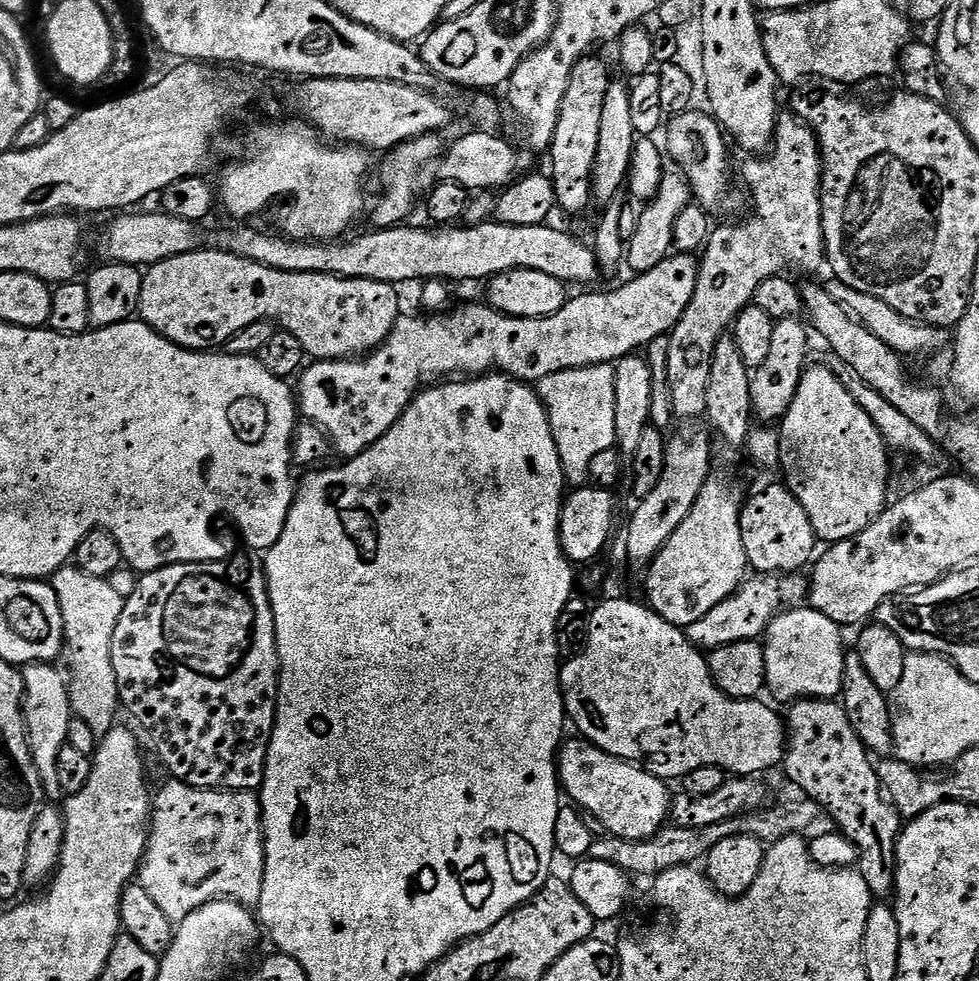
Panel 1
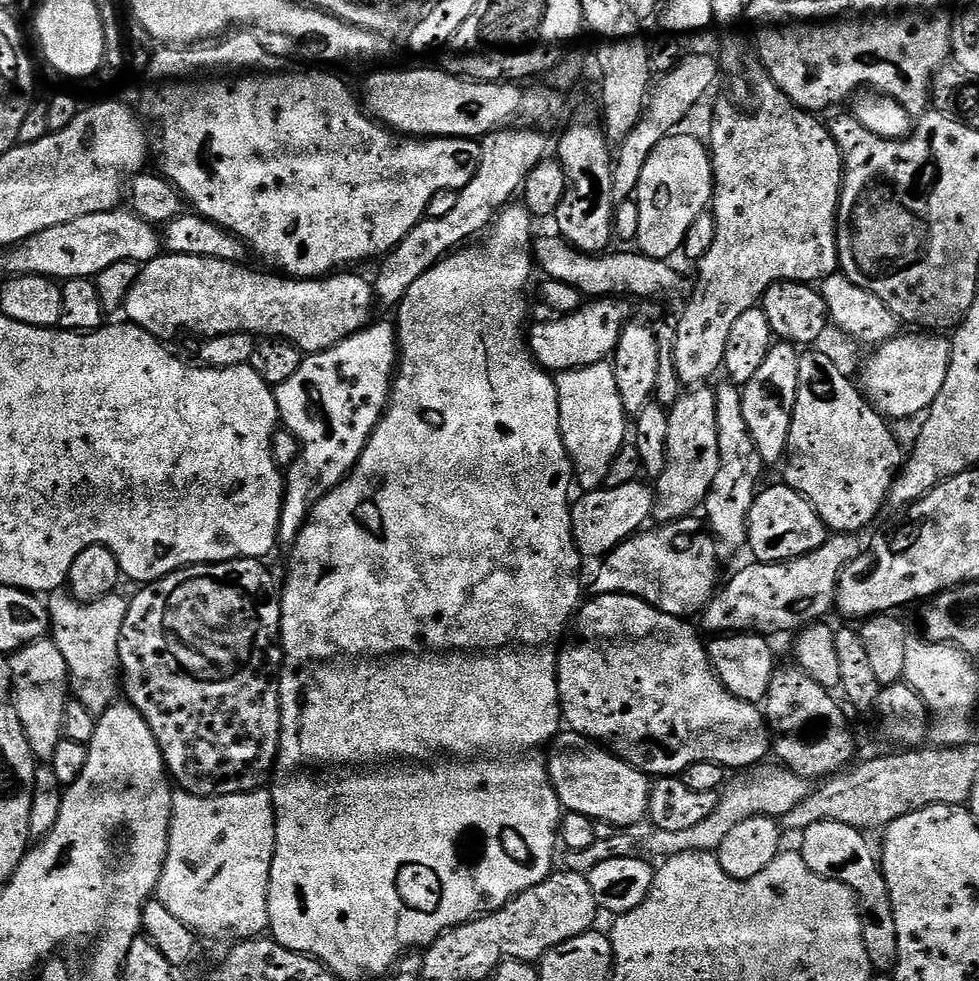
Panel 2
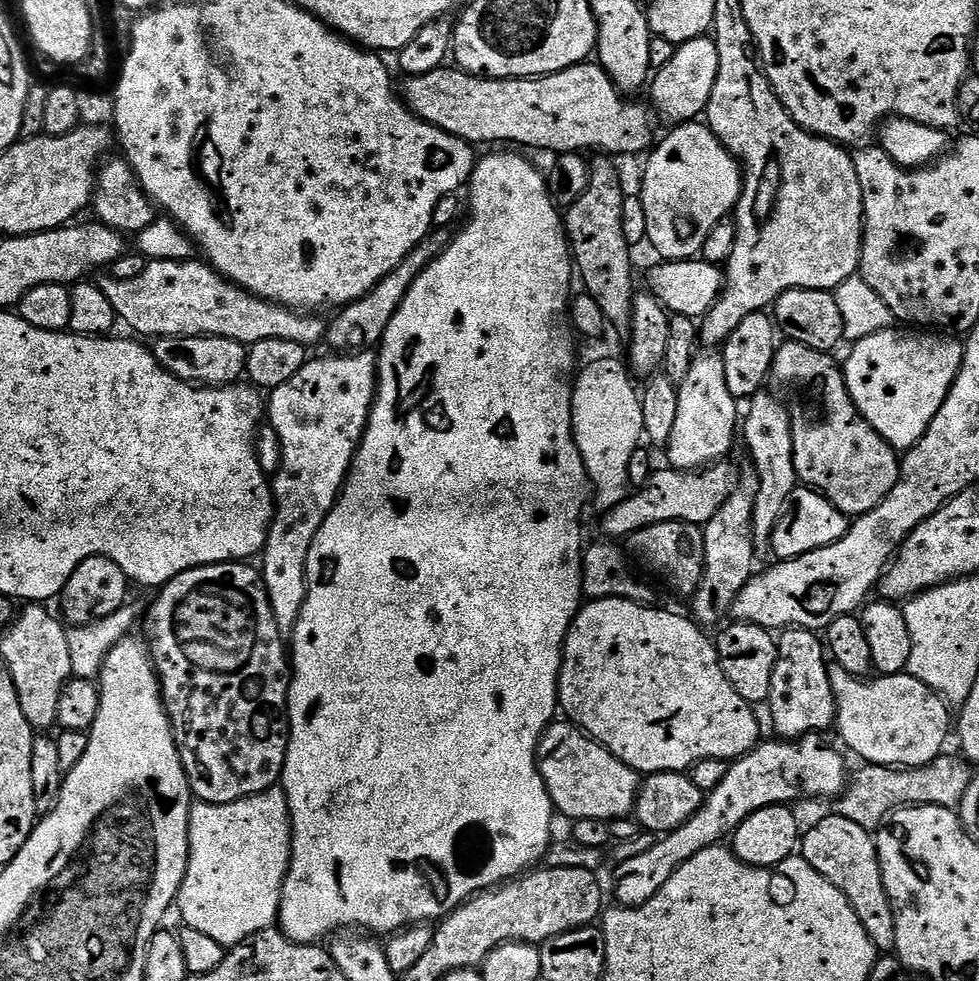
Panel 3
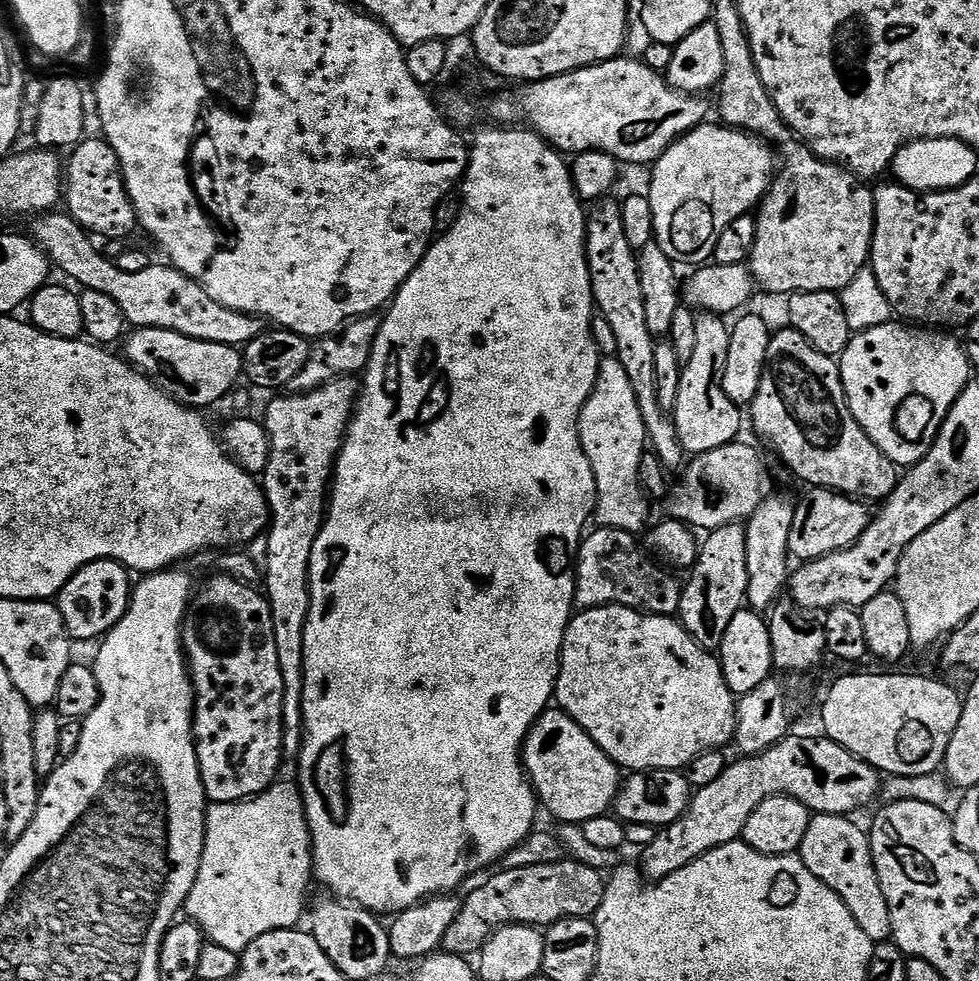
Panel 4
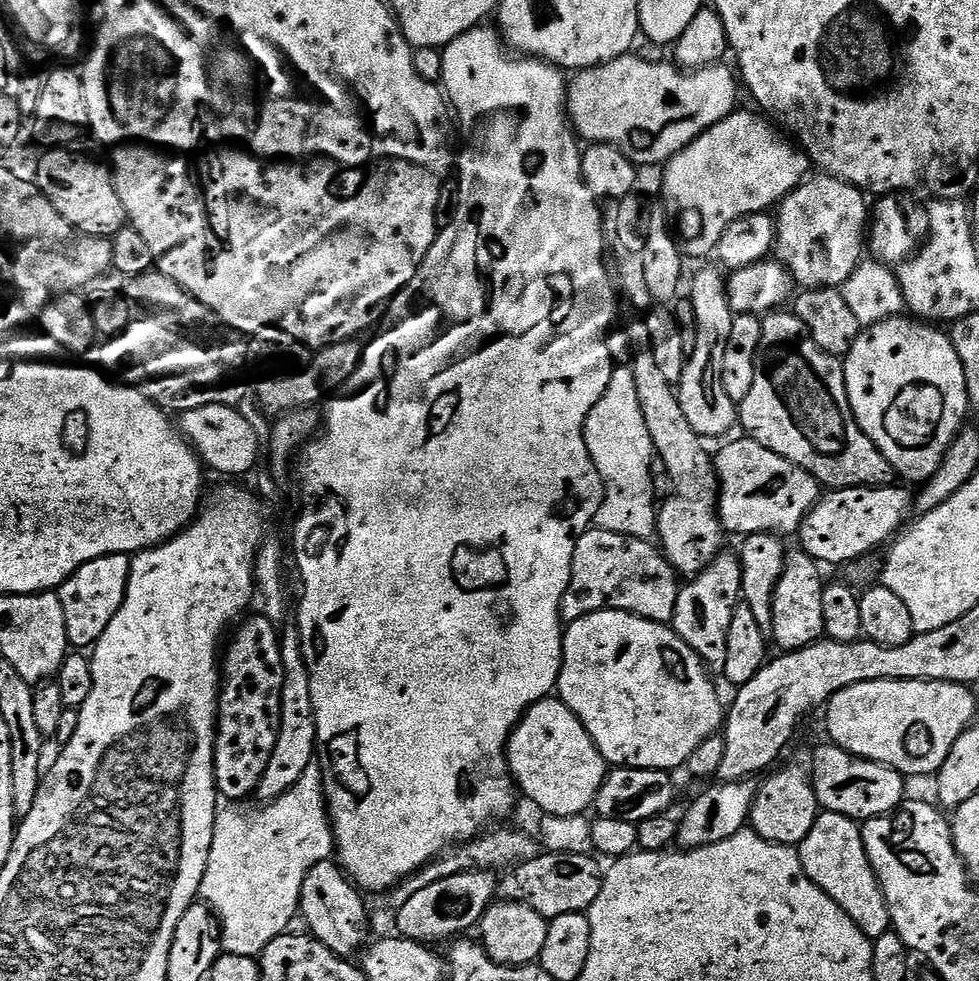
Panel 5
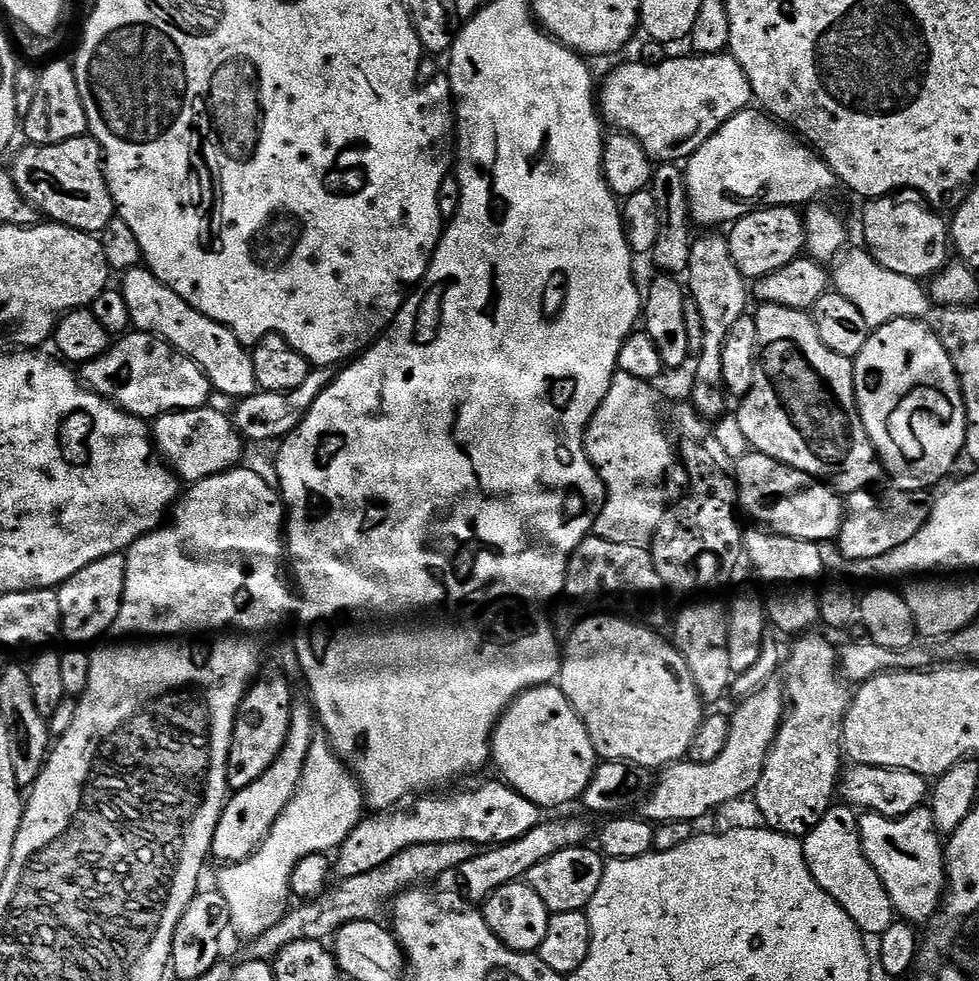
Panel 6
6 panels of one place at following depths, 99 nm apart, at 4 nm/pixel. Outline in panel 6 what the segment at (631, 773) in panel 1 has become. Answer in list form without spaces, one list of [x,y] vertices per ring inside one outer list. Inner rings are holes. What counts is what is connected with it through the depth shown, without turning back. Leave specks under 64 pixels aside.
[[[555,683],[543,684],[524,692],[500,717],[496,723],[496,731],[492,734],[491,763],[501,772],[503,783],[522,794],[530,802],[534,802],[542,810],[560,808],[563,804],[572,804],[583,797],[586,786],[590,786],[590,778],[594,778],[598,757],[594,750],[594,742],[590,742],[590,734],[578,718],[572,703],[566,694]]]

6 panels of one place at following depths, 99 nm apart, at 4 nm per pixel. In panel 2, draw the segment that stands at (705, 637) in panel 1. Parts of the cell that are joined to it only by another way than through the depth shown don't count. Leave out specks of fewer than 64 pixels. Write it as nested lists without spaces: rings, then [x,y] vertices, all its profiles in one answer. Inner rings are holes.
[[[832,534],[818,550],[783,564],[761,564],[748,562],[741,572],[736,572],[728,580],[728,585],[721,587],[708,602],[702,613],[704,628],[708,634],[739,634],[751,632],[769,634],[768,632],[792,632],[803,630],[825,619],[828,611],[836,608],[836,588],[840,584],[840,575],[852,560],[857,560],[862,551],[861,537],[856,534]]]

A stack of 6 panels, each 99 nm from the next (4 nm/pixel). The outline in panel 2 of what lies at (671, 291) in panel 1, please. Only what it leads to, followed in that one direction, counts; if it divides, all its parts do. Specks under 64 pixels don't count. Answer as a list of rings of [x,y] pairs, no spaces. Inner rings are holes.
[[[596,298],[576,312],[551,318],[545,324],[533,323],[528,336],[532,357],[553,374],[605,363],[615,353],[620,332],[630,320],[627,306],[619,302],[616,298]],[[391,319],[378,320],[326,350],[305,355],[294,374],[284,384],[275,385],[281,425],[300,444],[300,456],[286,469],[284,478],[284,505],[280,515],[281,545],[291,546],[296,543],[314,506],[318,506],[318,502],[322,502],[322,498],[326,498],[330,490],[337,488],[348,477],[348,473],[360,461],[368,439],[372,437],[373,430],[388,408],[388,399],[392,396],[392,381],[398,371],[400,345],[395,323]]]

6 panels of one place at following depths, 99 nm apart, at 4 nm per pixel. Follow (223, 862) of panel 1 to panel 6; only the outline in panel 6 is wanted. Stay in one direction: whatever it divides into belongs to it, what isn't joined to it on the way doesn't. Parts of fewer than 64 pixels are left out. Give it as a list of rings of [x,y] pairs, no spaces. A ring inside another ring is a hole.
[[[316,735],[314,742],[310,742],[310,754],[306,754],[302,782],[298,782],[298,790],[294,798],[290,798],[290,806],[282,810],[262,846],[250,858],[219,869],[220,877],[215,887],[222,898],[226,898],[231,931],[236,931],[244,942],[266,934],[283,918],[289,907],[294,866],[298,866],[302,858],[331,853],[331,848],[332,851],[339,849],[365,816],[364,792],[356,777],[336,757],[327,736]]]

